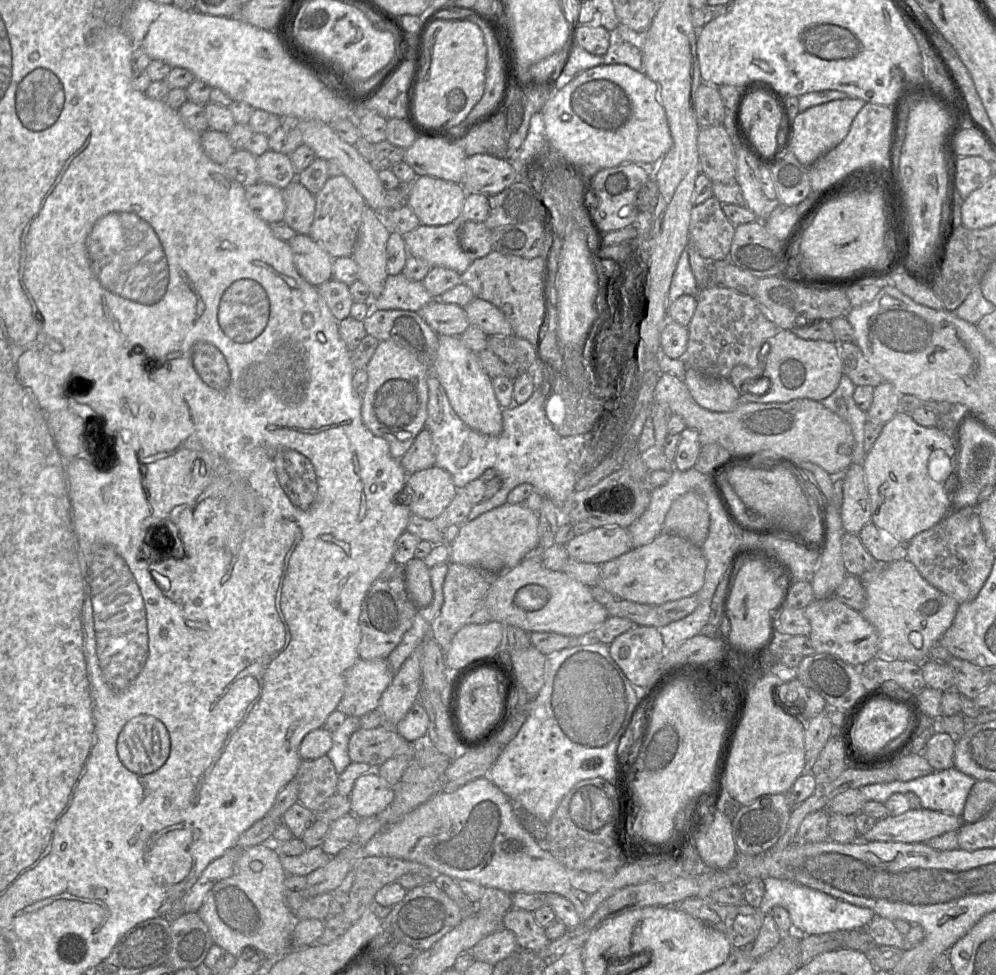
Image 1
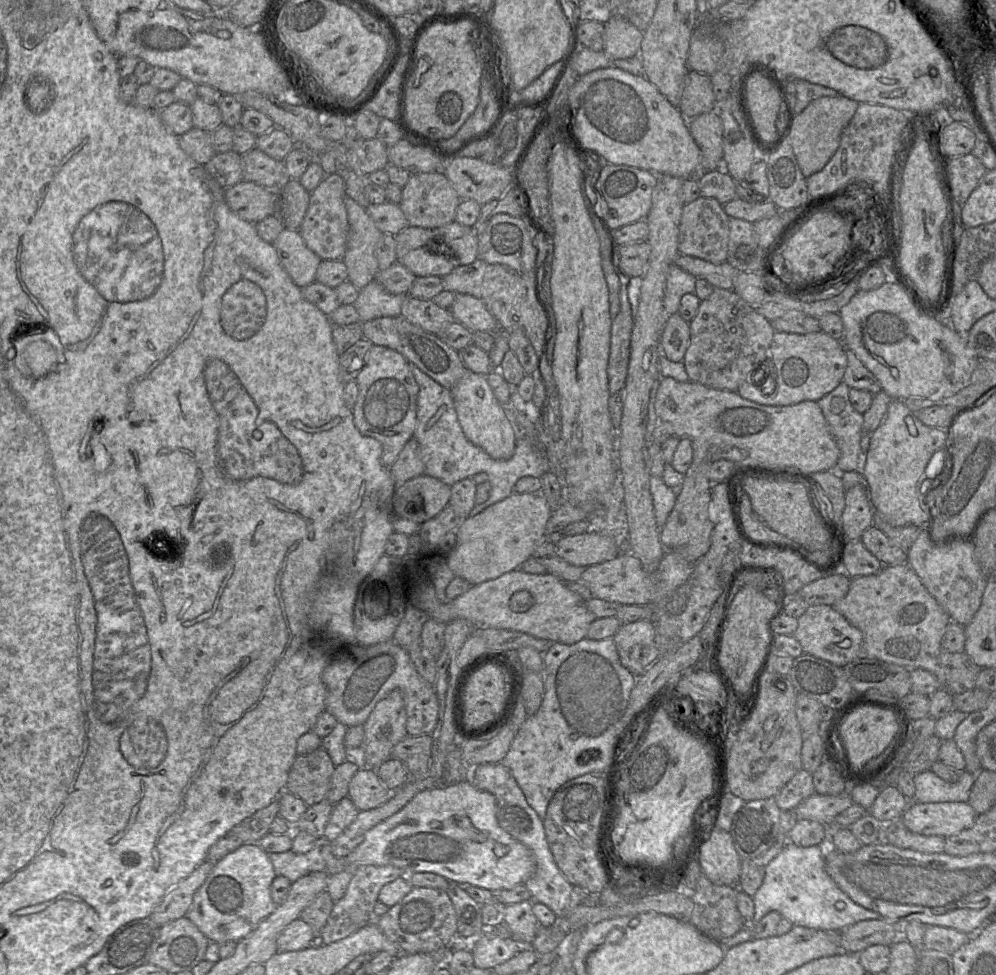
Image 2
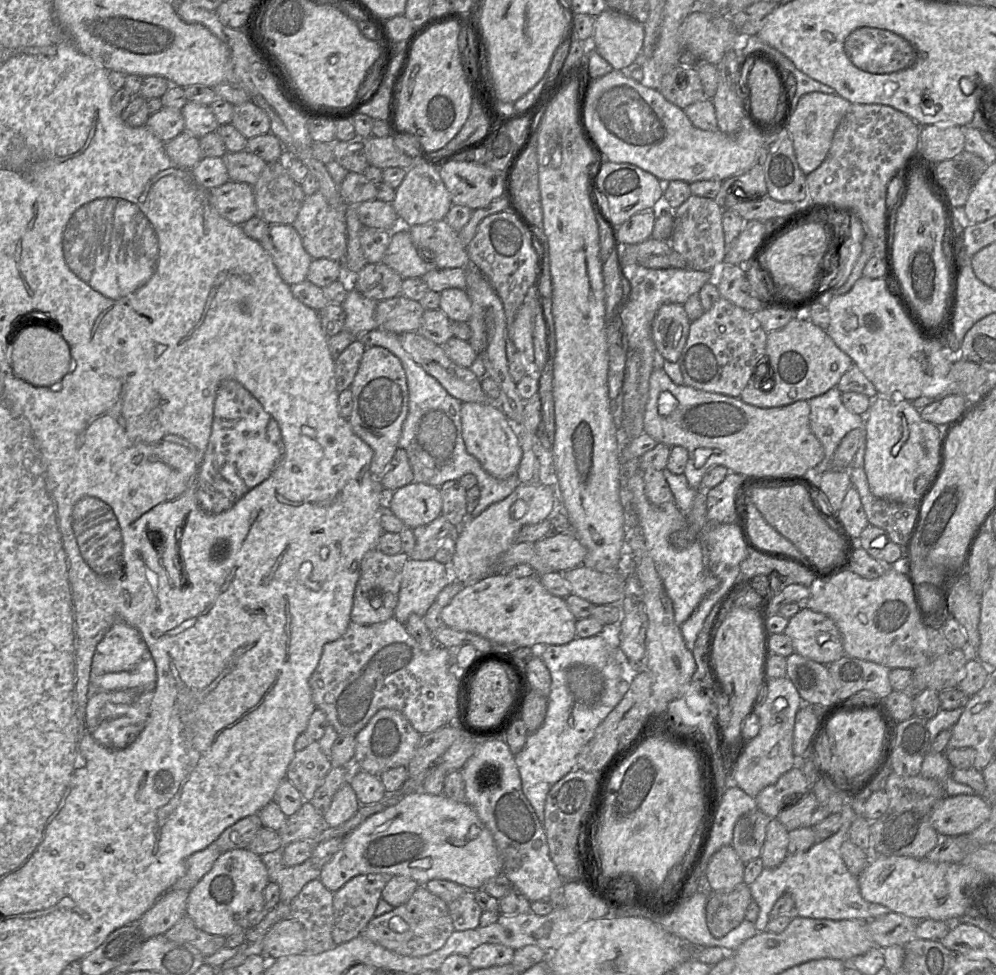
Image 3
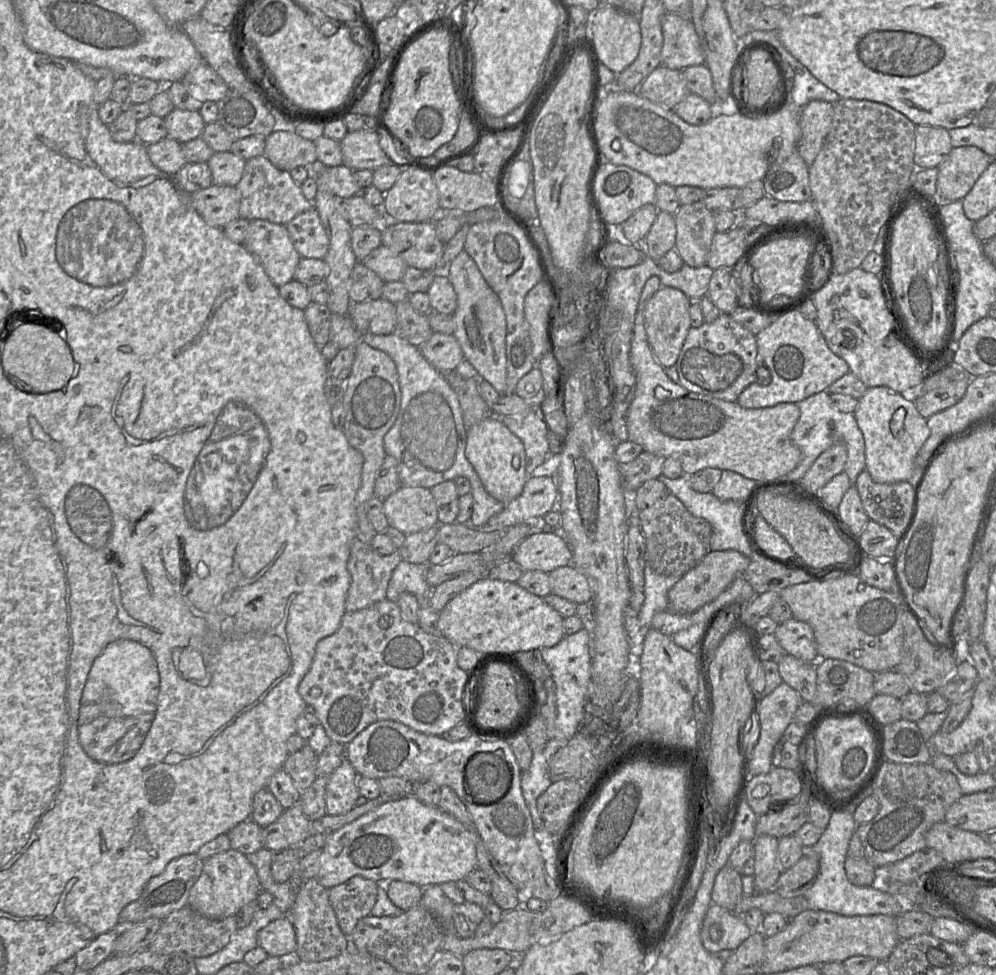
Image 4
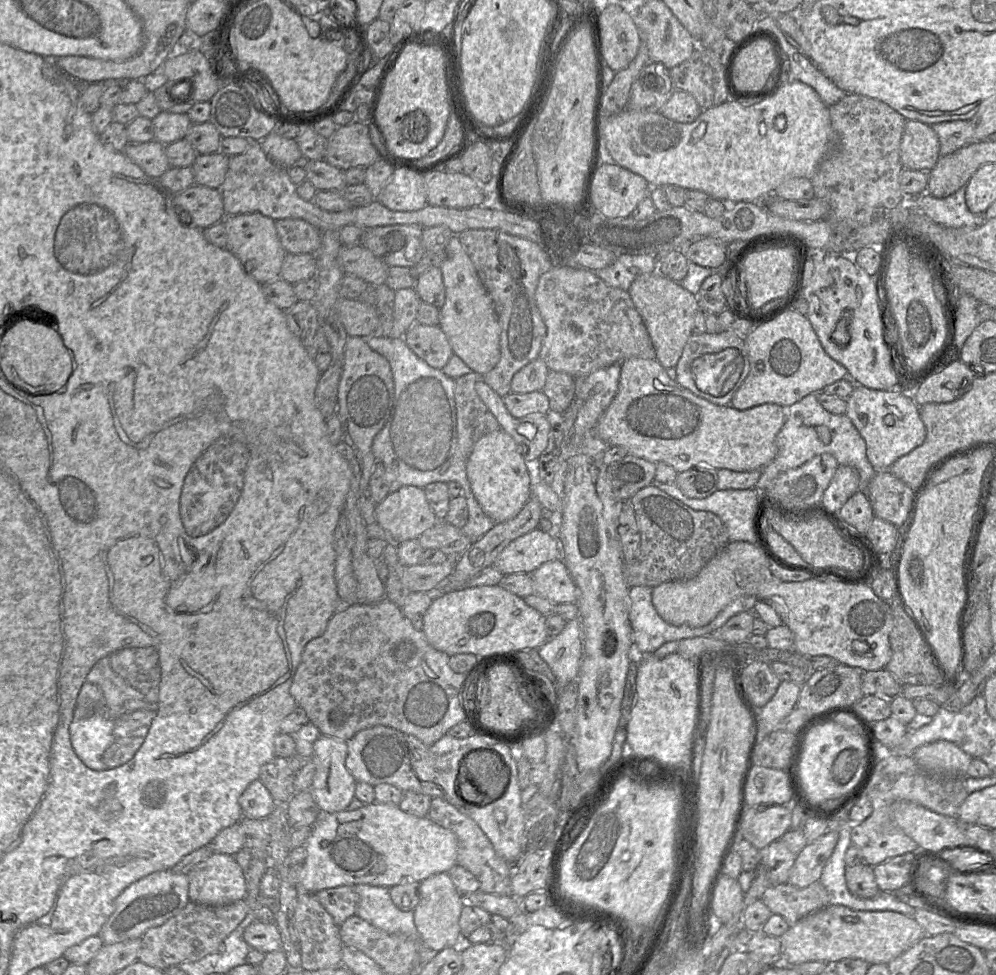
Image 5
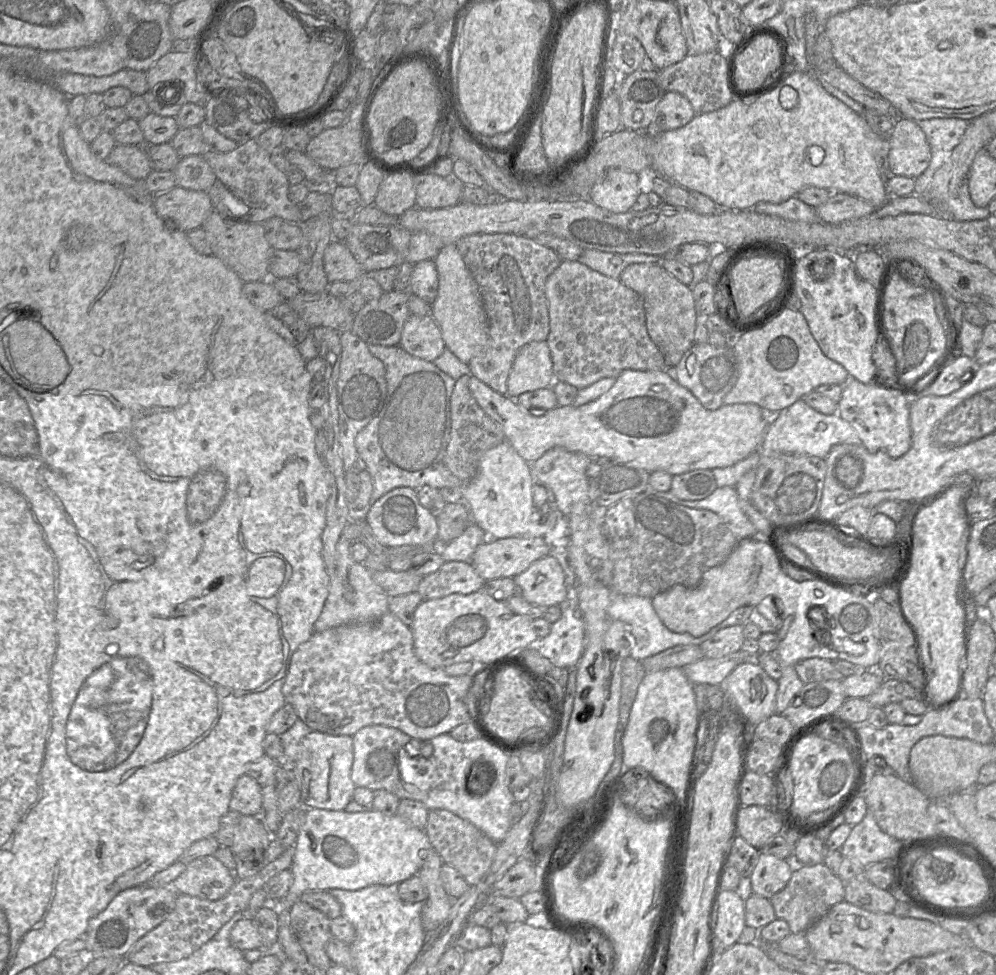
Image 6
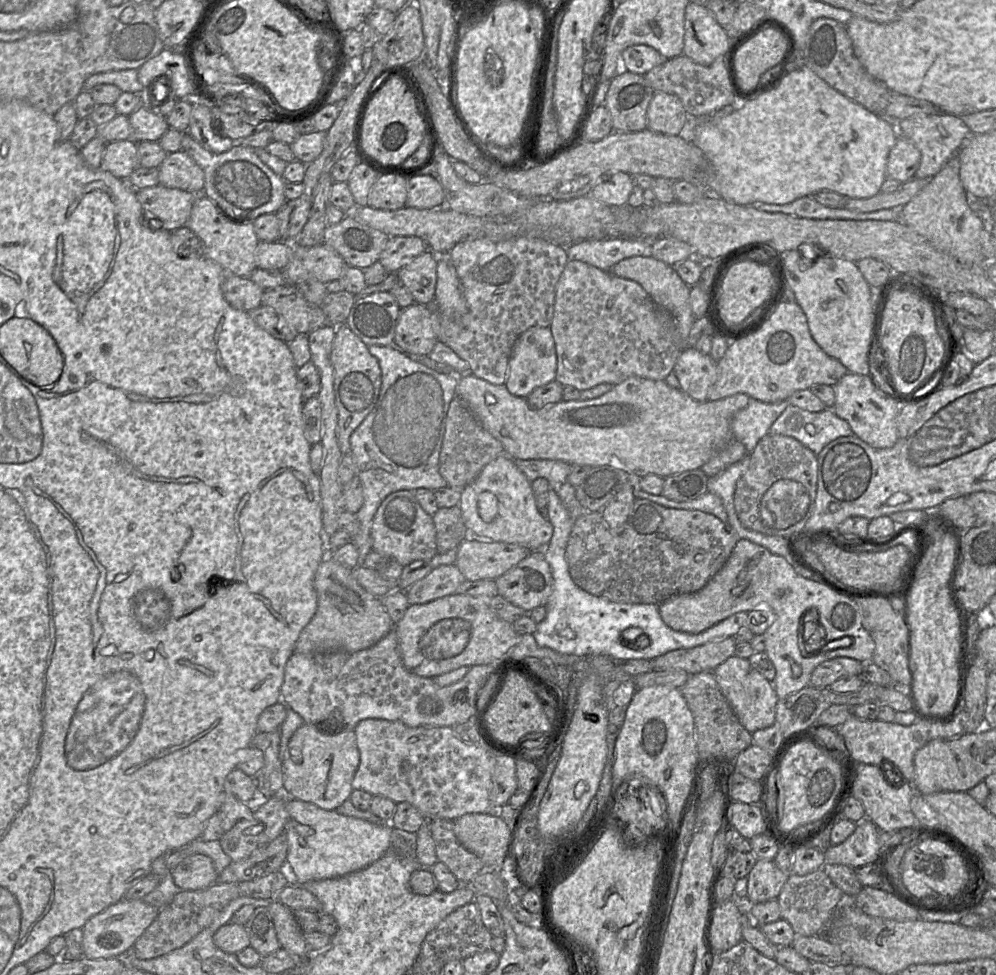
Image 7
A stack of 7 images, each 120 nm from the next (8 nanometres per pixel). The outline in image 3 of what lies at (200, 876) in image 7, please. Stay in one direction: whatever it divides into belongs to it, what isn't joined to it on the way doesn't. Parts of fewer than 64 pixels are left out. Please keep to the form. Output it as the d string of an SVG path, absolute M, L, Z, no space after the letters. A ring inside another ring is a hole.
M248 849L221 853L212 868L190 890L186 914L209 934L228 937L239 929L254 927L265 913L264 889L270 882L261 857Z

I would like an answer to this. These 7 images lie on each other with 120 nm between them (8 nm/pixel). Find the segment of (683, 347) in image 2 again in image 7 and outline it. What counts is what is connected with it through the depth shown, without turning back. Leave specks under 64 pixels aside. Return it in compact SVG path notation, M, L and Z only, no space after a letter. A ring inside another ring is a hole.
M632 256L614 265L611 272L616 276L630 279L640 284L658 306L671 314L682 338L685 340L688 339L692 325L696 320L690 303L691 286L688 286L680 278L671 265L652 256Z

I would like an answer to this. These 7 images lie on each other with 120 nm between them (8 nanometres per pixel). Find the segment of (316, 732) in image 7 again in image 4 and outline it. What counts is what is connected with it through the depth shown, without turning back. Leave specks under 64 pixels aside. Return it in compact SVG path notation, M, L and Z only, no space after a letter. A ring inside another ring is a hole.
M347 759L328 777L325 795L327 815L344 815L356 806L360 798L358 778Z

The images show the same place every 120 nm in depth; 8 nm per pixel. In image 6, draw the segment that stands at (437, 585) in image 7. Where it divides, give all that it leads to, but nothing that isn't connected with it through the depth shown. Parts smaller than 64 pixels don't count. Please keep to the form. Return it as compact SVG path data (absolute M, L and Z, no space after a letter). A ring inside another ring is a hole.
M448 561L437 571L424 576L416 592L423 600L442 598L454 593L468 595L479 591L484 583L470 561Z

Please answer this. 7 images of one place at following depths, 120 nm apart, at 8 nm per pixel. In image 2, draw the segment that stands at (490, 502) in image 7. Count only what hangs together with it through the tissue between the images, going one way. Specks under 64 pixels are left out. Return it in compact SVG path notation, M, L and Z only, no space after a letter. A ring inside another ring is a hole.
M466 370L450 391L458 421L466 438L495 460L509 459L515 450L514 430L504 413L504 407L496 400L486 375Z

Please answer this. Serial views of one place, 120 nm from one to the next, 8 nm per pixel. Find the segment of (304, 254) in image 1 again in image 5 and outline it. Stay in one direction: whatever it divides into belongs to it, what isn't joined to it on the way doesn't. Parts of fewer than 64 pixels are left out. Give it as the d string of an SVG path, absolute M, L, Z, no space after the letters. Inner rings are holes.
M259 212L226 215L222 220L227 232L226 248L242 263L246 272L258 283L273 282L280 278L286 250L283 248L275 227L275 220Z

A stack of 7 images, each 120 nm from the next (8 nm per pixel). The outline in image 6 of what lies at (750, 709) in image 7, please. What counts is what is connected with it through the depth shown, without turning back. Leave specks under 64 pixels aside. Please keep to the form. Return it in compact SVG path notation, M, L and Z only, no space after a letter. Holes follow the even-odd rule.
M759 664L738 665L720 687L740 717L753 727L775 713L778 683Z

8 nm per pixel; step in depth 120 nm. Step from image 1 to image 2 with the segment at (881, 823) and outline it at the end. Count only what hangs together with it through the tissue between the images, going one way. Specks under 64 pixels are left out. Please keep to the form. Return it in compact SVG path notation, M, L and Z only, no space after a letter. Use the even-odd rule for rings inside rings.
M910 801L902 820L913 833L947 838L972 827L977 817L978 814L968 802Z

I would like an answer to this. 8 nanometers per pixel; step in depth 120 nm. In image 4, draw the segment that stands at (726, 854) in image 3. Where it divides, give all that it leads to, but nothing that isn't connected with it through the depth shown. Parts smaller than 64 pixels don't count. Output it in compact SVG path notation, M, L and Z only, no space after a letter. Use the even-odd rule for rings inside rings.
M729 864L723 866L714 880L711 893L712 903L728 910L733 910L742 895L741 874Z

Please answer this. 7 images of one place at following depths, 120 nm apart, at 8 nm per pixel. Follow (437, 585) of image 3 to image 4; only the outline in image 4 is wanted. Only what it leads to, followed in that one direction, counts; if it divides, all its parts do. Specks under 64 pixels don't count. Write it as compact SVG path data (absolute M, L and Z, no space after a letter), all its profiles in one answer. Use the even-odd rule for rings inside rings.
M401 560L389 581L387 599L396 603L403 592L408 592L415 595L420 602L427 602L426 599L434 588L426 581L429 566L429 562L414 564Z

